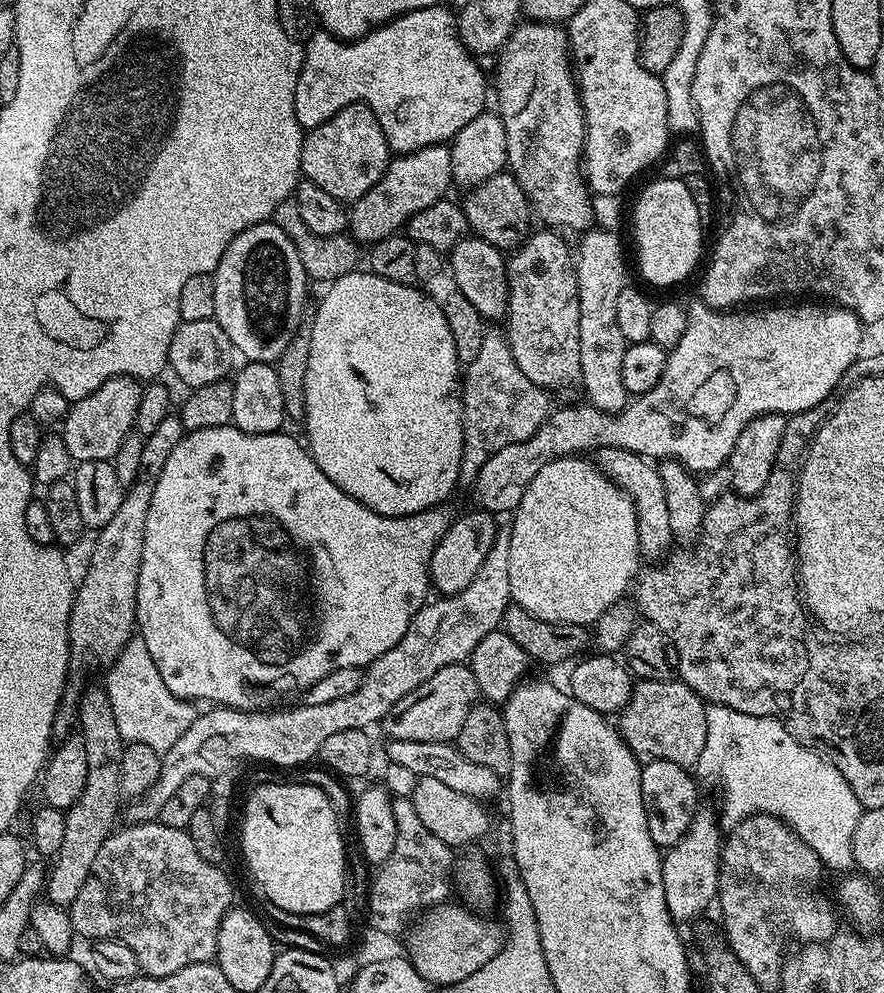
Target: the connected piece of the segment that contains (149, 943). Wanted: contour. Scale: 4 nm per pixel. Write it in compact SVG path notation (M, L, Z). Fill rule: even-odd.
M132 822L127 826L129 828L117 827L116 831L102 842L102 850L98 850L98 858L94 858L94 866L90 866L90 874L86 878L85 884L82 885L78 898L74 898L74 902L70 905L73 933L77 937L85 936L85 941L88 942L93 940L122 941L126 946L130 946L130 950L134 950L134 956L138 958L138 966L145 976L170 975L186 966L215 961L220 923L234 904L232 884L228 881L227 874L223 872L225 869L221 865L206 862L206 858L199 856L194 850L194 842L190 842L188 833L183 828L166 826L159 822Z

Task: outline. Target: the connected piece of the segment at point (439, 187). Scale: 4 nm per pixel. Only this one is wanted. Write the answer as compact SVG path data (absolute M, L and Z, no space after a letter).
M431 144L429 148L389 159L382 179L351 205L348 226L352 239L371 246L382 238L397 235L418 210L426 210L426 206L434 206L434 202L445 199L449 195L448 187L453 184L452 150L444 144Z

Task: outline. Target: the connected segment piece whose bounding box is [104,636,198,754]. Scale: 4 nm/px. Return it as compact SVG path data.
M139 636L128 640L105 675L104 689L110 699L118 730L127 743L150 746L155 752L163 754L196 721L197 707L191 701L178 699L166 686L154 660L150 658L145 640Z

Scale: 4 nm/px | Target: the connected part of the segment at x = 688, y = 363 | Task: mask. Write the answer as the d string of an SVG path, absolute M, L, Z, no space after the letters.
M696 302L688 308L688 325L686 326L686 334L682 334L678 346L674 346L668 352L668 361L666 362L666 370L662 370L662 378L658 378L658 382L648 392L643 392L641 396L629 399L628 404L620 412L603 412L598 410L594 405L581 402L581 404L572 404L569 408L560 408L551 413L548 419L544 421L543 426L538 429L529 440L522 442L514 442L510 446L506 446L502 450L498 450L498 454L494 454L494 458L490 458L490 462L486 462L486 466L482 466L482 470L471 481L473 505L479 506L483 511L493 514L501 514L500 512L515 513L516 507L522 502L522 494L526 494L526 486L530 486L530 482L534 482L538 470L542 470L542 466L546 466L550 462L560 460L563 456L574 456L577 454L586 454L595 451L597 448L621 448L622 450L630 450L639 456L647 456L653 461L676 460L683 468L688 469L693 474L707 474L718 470L720 467L727 465L728 455L734 450L734 442L738 442L738 434L742 434L742 430L751 420L759 416L769 416L772 412L781 414L789 414L788 412L808 412L811 408L816 408L836 387L841 387L844 375L849 366L854 363L861 355L860 343L864 340L865 325L850 310L839 306L833 306L828 302L792 302L789 308L772 308L776 306L764 306L761 312L748 312L752 310L717 310L709 308L703 302Z

